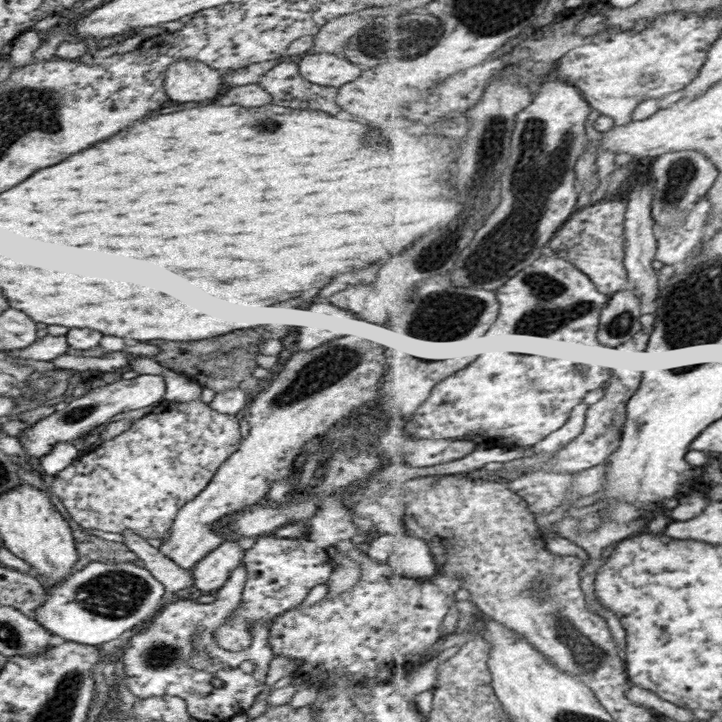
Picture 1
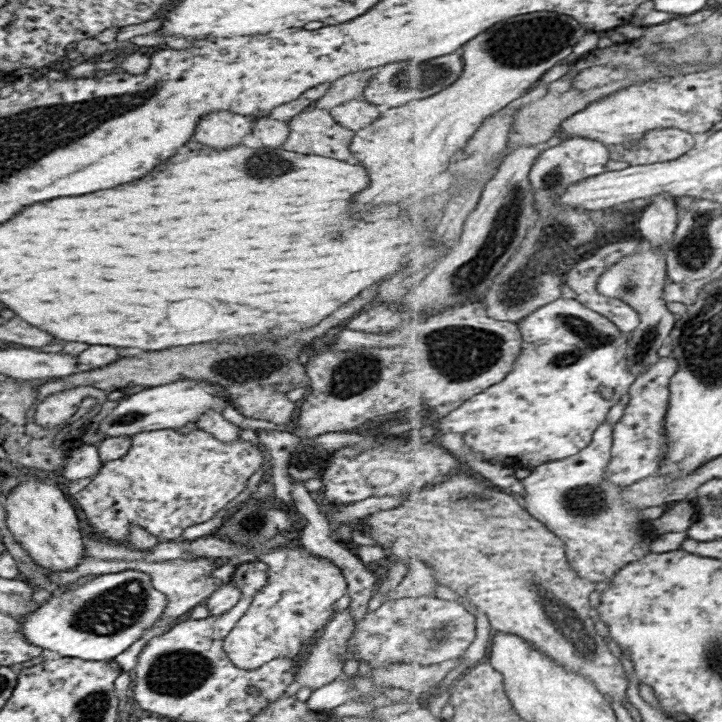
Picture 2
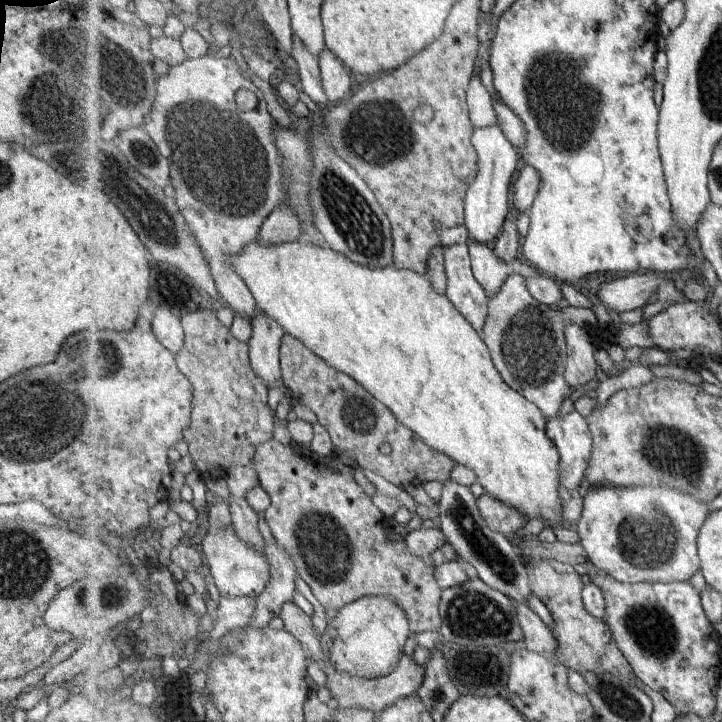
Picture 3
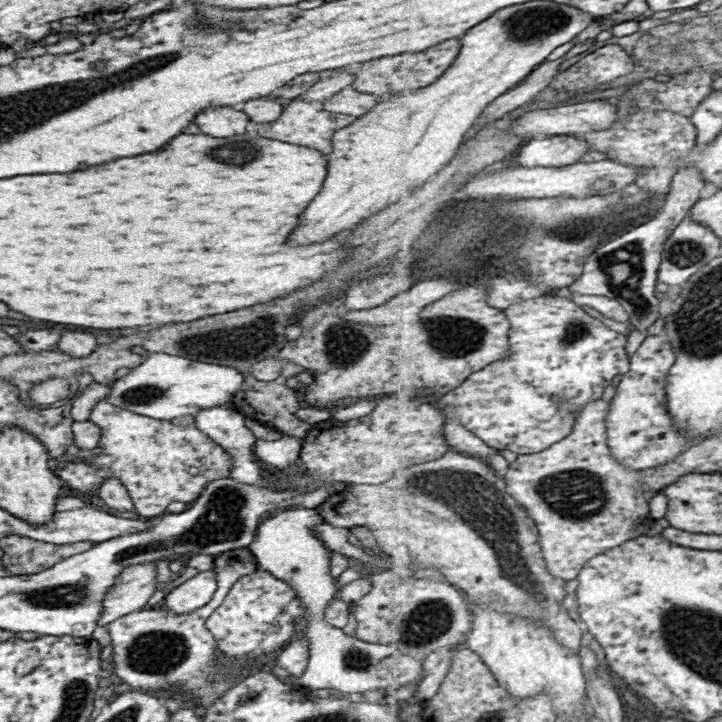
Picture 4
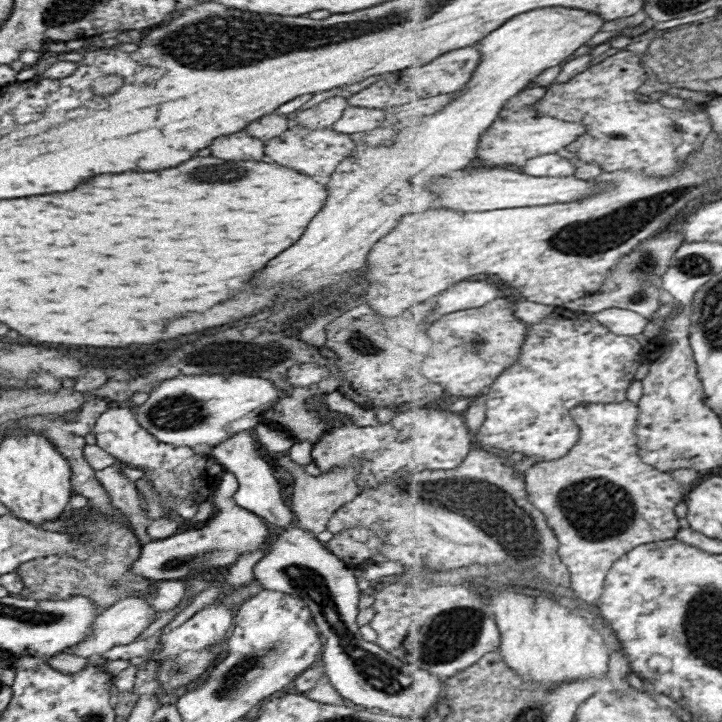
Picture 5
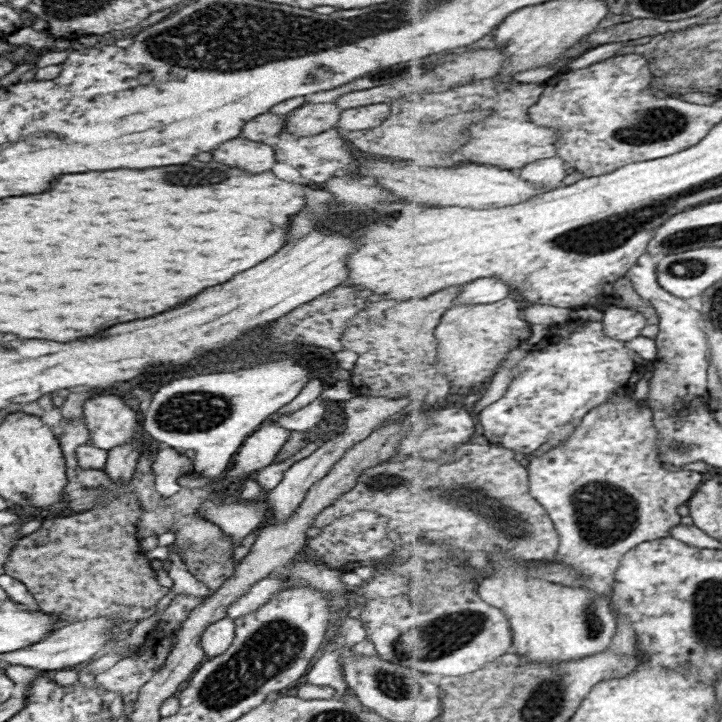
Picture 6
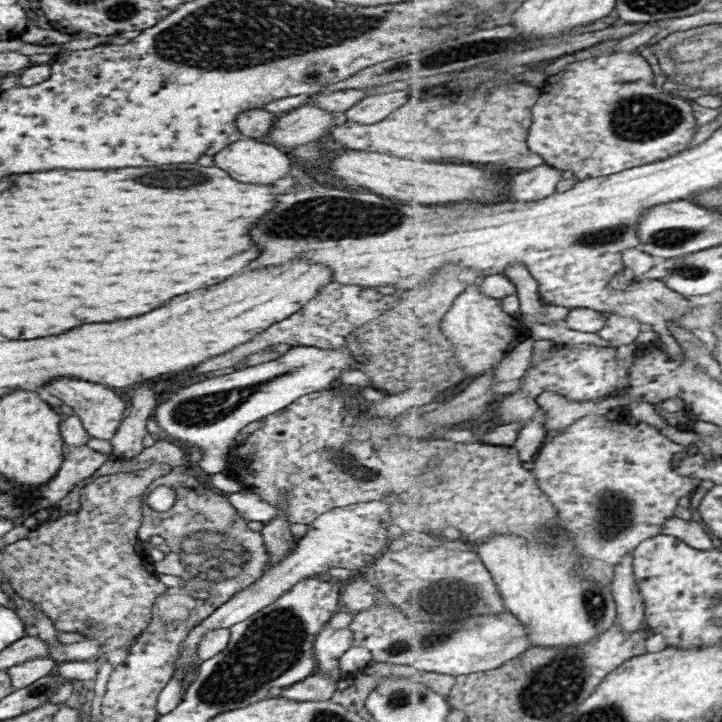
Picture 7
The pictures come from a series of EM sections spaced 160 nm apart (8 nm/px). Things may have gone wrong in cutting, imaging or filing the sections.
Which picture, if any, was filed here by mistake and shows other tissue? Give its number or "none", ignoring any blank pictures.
3

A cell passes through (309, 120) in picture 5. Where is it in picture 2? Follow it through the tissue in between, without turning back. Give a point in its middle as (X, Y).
(350, 87)

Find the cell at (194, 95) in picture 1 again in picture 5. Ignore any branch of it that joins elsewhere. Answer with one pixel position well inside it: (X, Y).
(238, 146)

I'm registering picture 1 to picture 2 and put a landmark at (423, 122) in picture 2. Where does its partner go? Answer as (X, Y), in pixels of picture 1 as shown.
(401, 83)

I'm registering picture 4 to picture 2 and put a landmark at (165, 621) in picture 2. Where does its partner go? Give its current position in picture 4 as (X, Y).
(145, 601)

